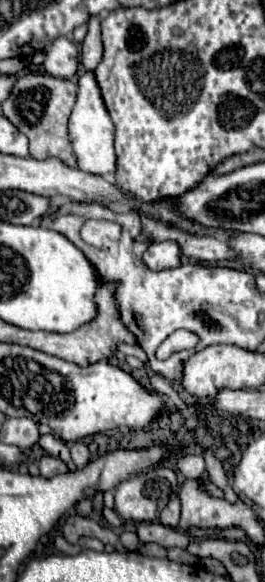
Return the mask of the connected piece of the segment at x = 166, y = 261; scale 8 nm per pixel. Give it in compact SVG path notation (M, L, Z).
M162 240L150 244L150 248L144 252L144 262L150 270L166 270L176 268L180 264L180 246L174 240Z

